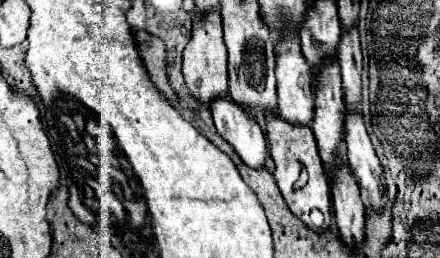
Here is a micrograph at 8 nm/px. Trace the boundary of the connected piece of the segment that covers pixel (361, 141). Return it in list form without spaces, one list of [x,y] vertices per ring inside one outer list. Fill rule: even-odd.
[[[345,110],[343,118],[343,140],[347,144],[349,166],[363,190],[367,190],[369,204],[379,208],[385,204],[385,176],[363,126],[359,110]]]

